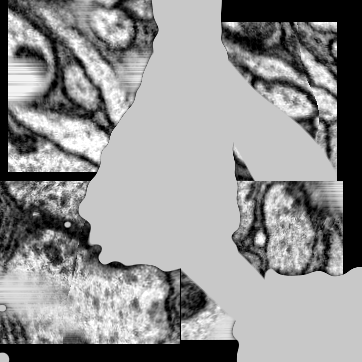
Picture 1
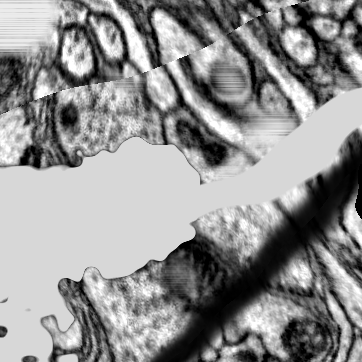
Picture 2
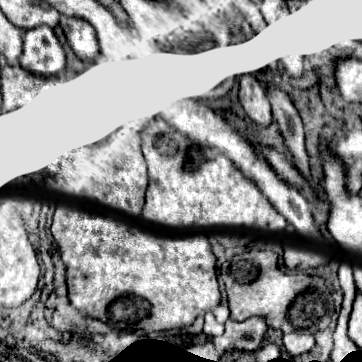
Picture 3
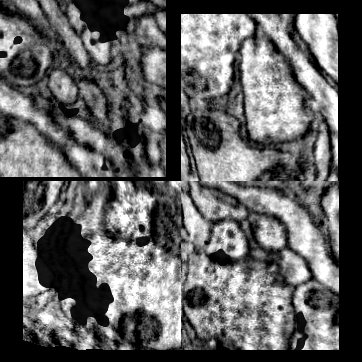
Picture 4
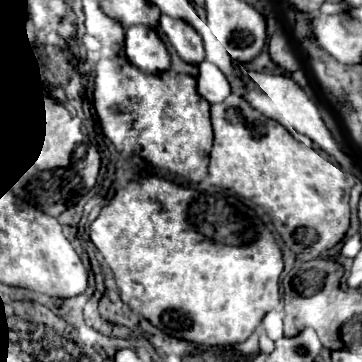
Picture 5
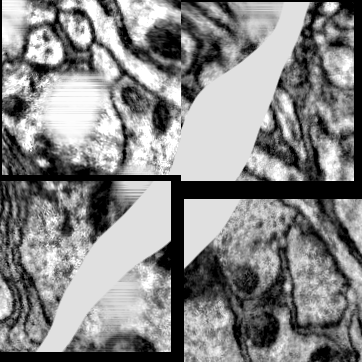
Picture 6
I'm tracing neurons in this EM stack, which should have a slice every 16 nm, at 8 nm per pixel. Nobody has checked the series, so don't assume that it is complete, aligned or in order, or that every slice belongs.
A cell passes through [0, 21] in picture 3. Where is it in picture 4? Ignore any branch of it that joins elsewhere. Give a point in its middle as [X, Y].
[199, 230]

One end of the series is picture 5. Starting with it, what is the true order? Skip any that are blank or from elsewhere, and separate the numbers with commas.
5, 1, 2, 6, 3, 4

